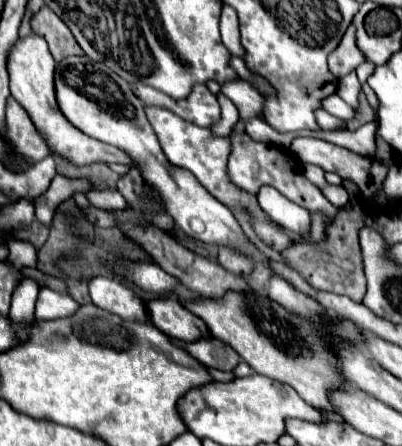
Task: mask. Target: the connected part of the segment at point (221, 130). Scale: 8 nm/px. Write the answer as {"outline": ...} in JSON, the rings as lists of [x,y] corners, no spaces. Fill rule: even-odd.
{"outline":[[[218,94],[218,102],[220,102],[220,106],[222,106],[222,116],[220,116],[218,124],[210,126],[210,130],[212,130],[212,134],[216,134],[216,136],[226,136],[226,134],[232,132],[232,128],[234,128],[234,124],[238,122],[240,116],[238,116],[238,108],[236,108],[224,94]]]}

